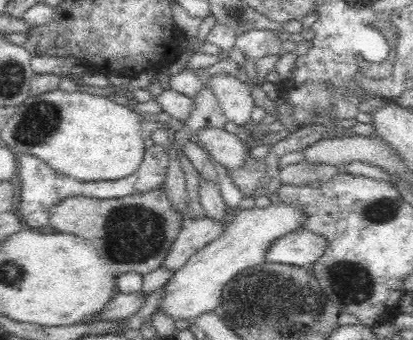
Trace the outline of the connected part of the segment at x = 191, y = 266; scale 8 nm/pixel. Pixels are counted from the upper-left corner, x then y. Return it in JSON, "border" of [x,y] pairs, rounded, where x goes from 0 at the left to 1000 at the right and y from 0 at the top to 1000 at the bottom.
{"border":[[[676,591],[639,615],[584,618],[567,650],[554,656],[533,697],[506,715],[424,794],[395,838],[395,871],[383,891],[387,921],[400,921],[421,944],[475,938],[494,921],[518,915],[535,888],[540,844],[593,791],[644,771],[642,744],[656,715],[685,691],[717,676],[736,676],[741,629],[731,612],[702,606]]]}

